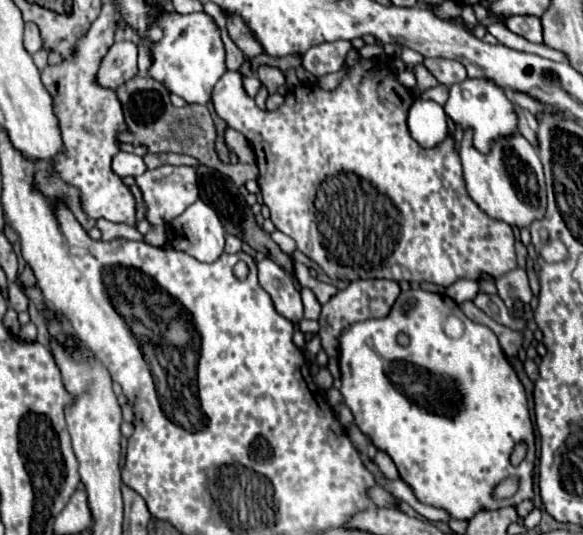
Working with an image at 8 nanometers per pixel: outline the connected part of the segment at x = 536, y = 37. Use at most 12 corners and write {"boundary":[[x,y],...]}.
{"boundary":[[507,16],[505,26],[543,44],[541,20],[535,16]]}

